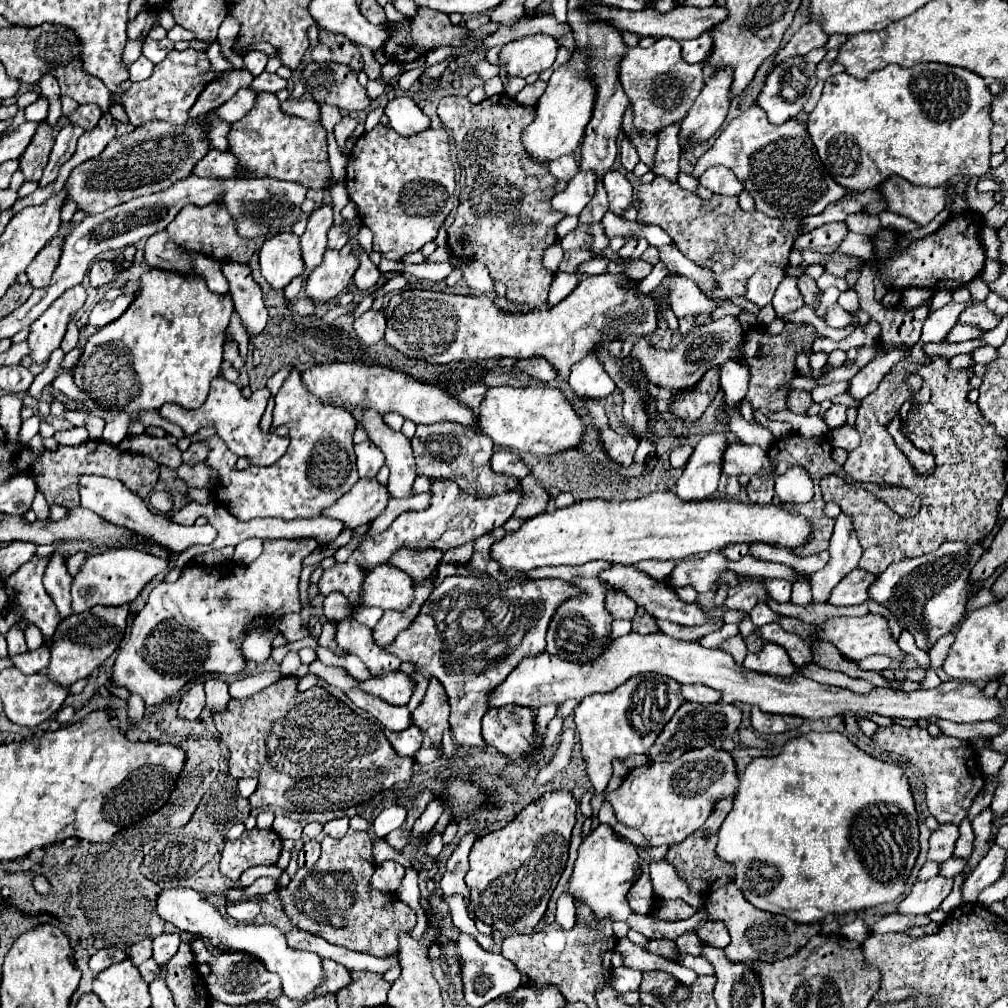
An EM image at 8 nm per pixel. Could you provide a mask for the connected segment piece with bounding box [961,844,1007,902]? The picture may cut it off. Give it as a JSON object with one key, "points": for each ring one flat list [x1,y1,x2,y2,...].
{"points":[[993,844,989,854,979,862,979,866,973,870,973,874,963,884,961,888,963,902,975,902,983,888,991,886,993,882,1001,878,1003,868,1005,868,1005,854,1007,852,999,844]]}

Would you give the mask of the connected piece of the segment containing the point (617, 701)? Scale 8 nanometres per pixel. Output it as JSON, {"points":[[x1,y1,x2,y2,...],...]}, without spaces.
{"points":[[639,674,609,694,587,696,577,706,575,724,581,736,583,760,597,794,601,794,611,780,611,762,615,758,625,760,633,754,645,754,657,738,657,732,661,732,681,704,681,684,657,674]]}

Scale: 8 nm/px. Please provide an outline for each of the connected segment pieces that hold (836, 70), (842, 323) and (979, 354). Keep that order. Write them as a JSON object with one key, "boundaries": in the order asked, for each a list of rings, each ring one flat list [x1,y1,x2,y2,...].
{"boundaries":[[[819,62,819,66,817,66,817,78,819,80,827,80,829,76,833,76,833,74,841,74,845,68,839,64,839,62]],[[837,302,825,312,825,322,833,328,845,328,851,322,851,314,845,312]],[[983,346,983,348,977,348,973,352,973,360,979,362,979,364,989,364,997,358,997,350,993,350,991,346]]]}

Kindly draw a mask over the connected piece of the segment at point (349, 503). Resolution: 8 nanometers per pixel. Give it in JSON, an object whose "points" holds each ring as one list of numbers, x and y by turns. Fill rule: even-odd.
{"points":[[361,478,357,486,353,486,345,496,341,496,341,500,325,508,321,516,337,518,345,524,345,528,355,530,357,526,375,520,387,506,387,500,389,492,385,486,381,486,375,478]]}

